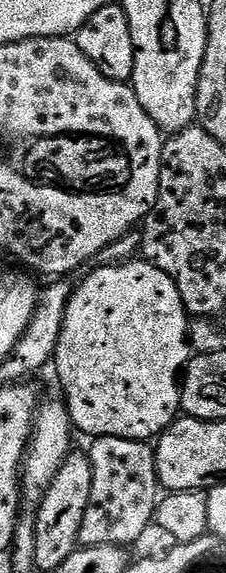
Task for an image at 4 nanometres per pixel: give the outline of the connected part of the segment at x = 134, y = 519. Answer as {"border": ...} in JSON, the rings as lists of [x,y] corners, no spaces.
{"border":[[[93,438],[91,444],[93,447],[87,450],[89,459],[91,460],[91,468],[93,475],[91,476],[91,500],[87,504],[87,512],[83,512],[83,524],[79,528],[78,543],[82,547],[87,546],[123,546],[126,548],[132,547],[132,542],[137,542],[145,534],[145,529],[148,526],[152,527],[155,522],[157,512],[157,503],[159,501],[159,483],[157,481],[157,456],[154,447],[148,441],[136,442],[135,440],[127,440],[126,438]]]}

